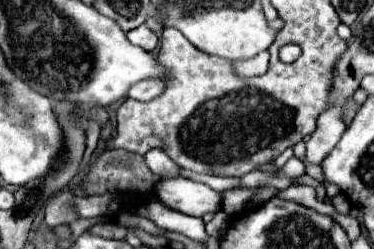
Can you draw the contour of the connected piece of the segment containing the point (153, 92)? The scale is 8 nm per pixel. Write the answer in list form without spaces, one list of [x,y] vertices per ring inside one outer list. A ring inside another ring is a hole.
[[[142,80],[138,84],[134,84],[128,92],[130,98],[134,100],[152,100],[156,98],[160,92],[164,90],[164,86],[160,86],[156,80]]]

